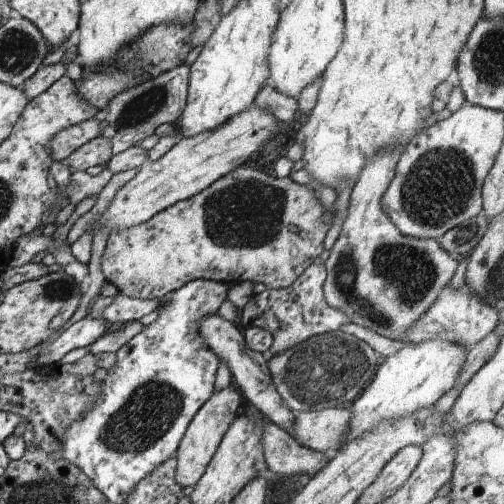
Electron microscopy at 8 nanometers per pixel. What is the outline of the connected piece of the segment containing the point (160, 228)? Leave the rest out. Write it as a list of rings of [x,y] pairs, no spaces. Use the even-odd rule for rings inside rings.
[[[244,164],[190,198],[161,210],[148,221],[111,231],[101,256],[100,270],[122,295],[144,300],[167,299],[173,291],[194,279],[212,279],[232,287],[249,280],[262,282],[268,289],[283,289],[296,282],[302,269],[320,256],[334,217],[333,206],[327,211],[310,186]]]

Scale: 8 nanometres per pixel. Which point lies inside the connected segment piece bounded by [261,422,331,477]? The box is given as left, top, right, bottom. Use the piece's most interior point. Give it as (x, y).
(283, 454)

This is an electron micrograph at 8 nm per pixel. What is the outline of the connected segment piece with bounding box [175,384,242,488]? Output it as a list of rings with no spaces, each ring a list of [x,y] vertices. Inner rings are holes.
[[[230,384],[229,387],[213,392],[194,415],[184,436],[181,438],[176,452],[177,471],[175,479],[182,488],[194,486],[205,473],[208,463],[212,460],[228,427],[241,411],[240,402],[242,402],[240,390],[237,390],[233,384]]]

